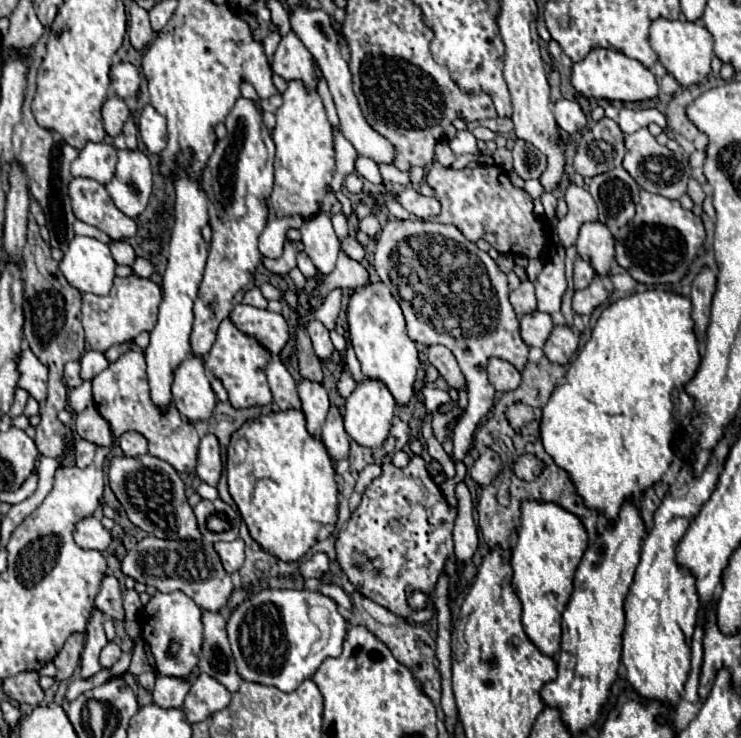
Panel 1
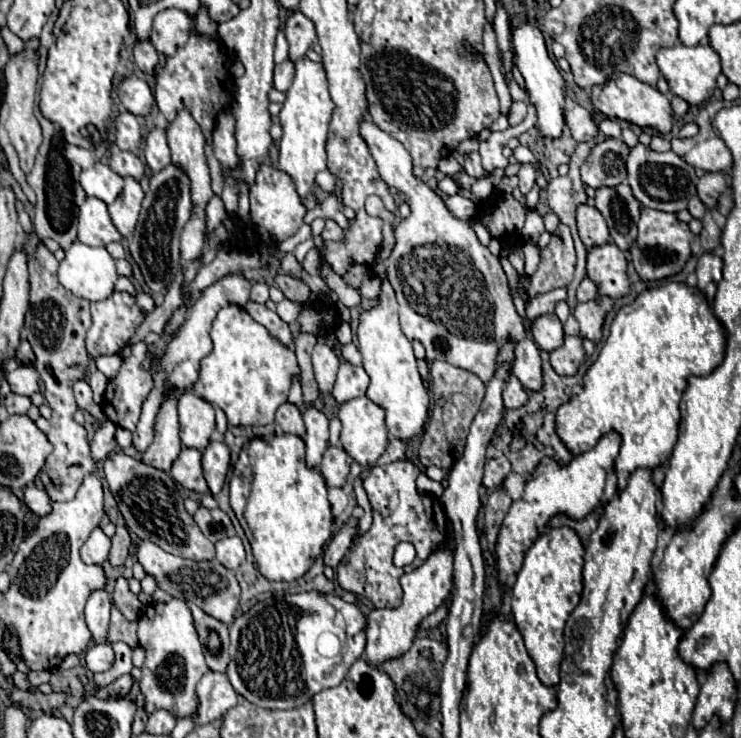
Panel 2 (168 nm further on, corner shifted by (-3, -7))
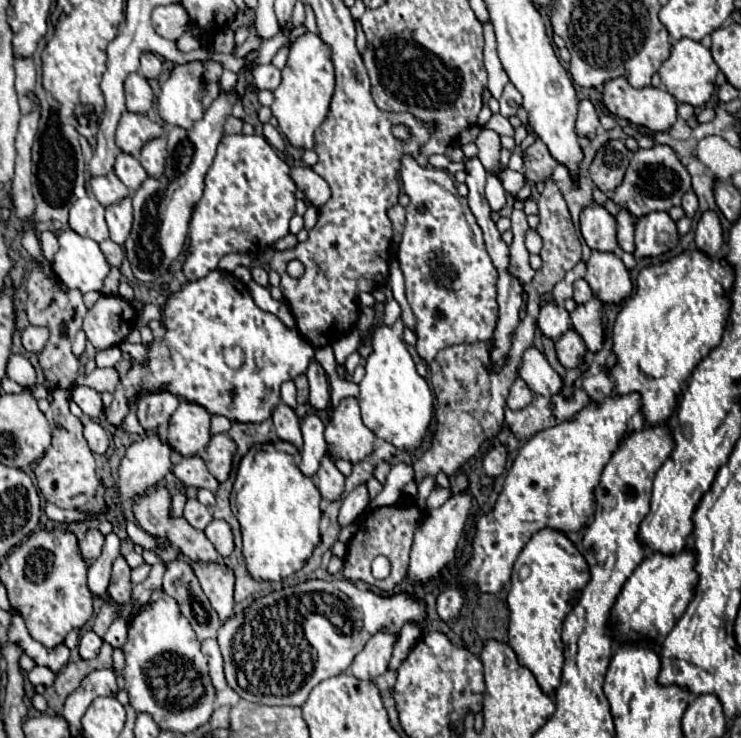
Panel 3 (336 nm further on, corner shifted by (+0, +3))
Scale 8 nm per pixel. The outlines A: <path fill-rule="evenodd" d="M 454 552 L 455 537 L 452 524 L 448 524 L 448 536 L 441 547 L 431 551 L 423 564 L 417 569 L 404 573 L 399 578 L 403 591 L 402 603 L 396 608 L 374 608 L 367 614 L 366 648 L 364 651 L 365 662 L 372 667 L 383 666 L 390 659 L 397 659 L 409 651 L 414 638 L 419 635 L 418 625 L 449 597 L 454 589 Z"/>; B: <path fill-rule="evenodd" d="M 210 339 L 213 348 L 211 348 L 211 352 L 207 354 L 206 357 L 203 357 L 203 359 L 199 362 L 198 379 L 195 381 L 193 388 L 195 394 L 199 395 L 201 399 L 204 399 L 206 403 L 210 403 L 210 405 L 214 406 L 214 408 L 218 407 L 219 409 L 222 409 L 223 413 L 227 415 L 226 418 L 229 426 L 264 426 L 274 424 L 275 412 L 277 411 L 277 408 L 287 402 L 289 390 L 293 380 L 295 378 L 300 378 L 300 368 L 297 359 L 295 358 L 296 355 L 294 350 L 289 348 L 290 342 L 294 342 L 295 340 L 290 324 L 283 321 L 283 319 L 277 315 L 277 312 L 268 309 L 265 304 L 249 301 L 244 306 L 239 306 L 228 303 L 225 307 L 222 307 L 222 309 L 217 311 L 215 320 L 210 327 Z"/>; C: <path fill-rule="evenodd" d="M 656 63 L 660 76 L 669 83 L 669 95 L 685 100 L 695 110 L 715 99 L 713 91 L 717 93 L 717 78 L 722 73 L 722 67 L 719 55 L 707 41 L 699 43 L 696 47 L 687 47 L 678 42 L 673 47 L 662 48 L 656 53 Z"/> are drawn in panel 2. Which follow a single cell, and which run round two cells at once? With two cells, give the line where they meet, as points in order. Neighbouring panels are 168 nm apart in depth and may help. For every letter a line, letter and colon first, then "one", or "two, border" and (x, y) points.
A: one
B: two, border (244, 306), (243, 308), (255, 320), (262, 324), (280, 342), (288, 346)
C: one

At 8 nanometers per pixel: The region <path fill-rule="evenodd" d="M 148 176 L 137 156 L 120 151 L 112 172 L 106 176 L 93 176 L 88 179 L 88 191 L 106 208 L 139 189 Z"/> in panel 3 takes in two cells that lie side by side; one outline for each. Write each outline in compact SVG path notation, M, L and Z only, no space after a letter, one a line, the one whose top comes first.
M124 151L118 152L113 170L118 176L118 180L122 181L122 184L130 189L130 192L139 189L143 181L149 176L137 156L124 153Z
M114 170L107 173L106 176L93 176L88 179L88 182L88 191L91 191L98 199L99 204L102 204L105 208L131 194L130 189L118 180Z

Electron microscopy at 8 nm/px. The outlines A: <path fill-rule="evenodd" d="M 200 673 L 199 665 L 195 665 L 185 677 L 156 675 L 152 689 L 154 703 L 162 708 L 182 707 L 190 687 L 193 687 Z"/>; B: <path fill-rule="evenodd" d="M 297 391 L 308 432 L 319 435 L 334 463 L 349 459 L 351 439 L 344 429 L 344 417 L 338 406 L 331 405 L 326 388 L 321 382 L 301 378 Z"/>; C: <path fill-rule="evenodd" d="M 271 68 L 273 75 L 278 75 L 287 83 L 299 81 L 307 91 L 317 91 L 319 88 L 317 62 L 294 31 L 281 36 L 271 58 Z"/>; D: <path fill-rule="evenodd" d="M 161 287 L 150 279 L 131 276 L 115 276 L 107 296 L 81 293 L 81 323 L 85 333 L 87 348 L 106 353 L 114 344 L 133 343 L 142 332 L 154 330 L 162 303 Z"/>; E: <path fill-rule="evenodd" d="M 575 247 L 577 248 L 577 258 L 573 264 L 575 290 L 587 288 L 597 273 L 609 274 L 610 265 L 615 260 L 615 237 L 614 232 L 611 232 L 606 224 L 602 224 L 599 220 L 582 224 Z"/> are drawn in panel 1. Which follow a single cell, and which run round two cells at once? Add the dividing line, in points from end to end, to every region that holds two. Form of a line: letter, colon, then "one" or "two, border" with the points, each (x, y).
A: one
B: two, border (331, 405), (319, 428), (319, 434)
C: one
D: one
E: two, border (577, 255), (583, 257), (597, 272)

